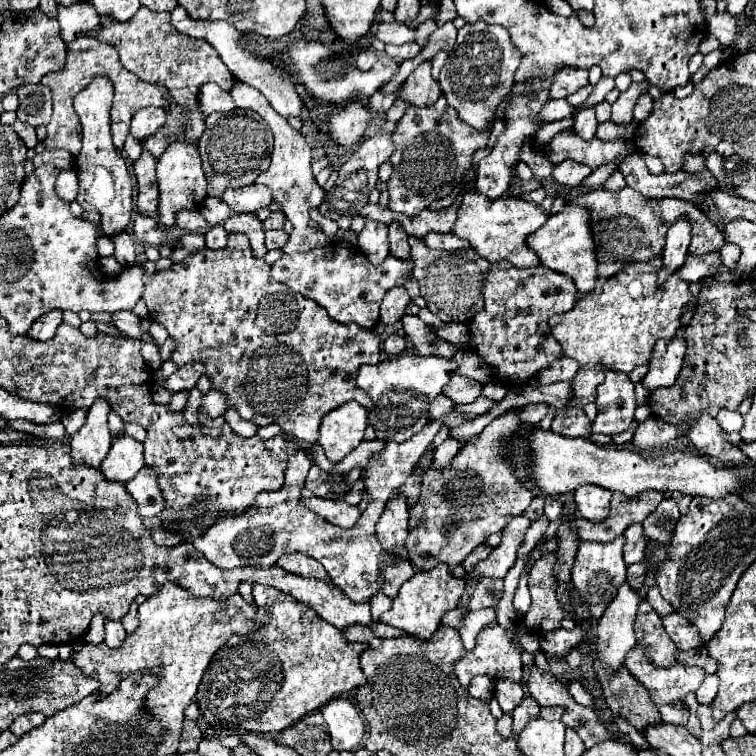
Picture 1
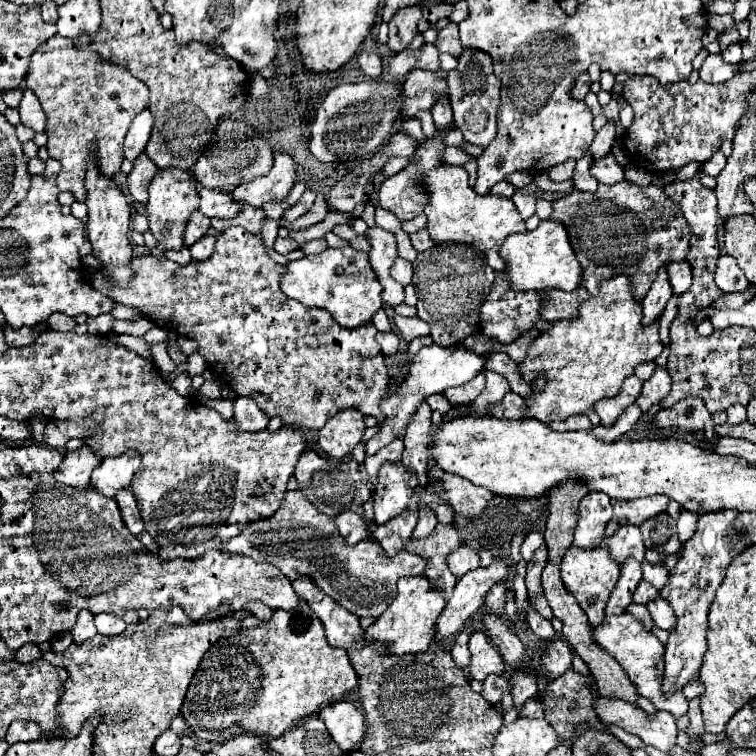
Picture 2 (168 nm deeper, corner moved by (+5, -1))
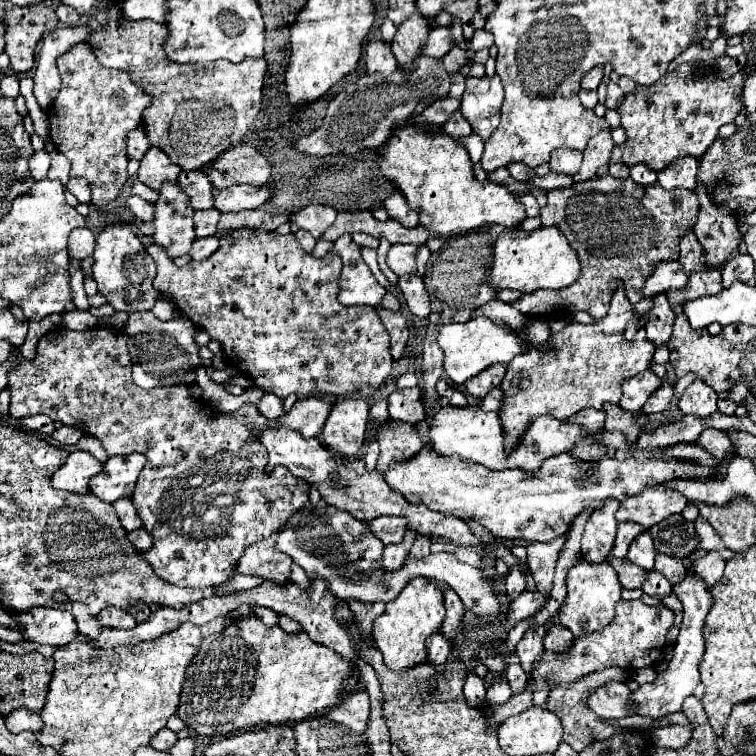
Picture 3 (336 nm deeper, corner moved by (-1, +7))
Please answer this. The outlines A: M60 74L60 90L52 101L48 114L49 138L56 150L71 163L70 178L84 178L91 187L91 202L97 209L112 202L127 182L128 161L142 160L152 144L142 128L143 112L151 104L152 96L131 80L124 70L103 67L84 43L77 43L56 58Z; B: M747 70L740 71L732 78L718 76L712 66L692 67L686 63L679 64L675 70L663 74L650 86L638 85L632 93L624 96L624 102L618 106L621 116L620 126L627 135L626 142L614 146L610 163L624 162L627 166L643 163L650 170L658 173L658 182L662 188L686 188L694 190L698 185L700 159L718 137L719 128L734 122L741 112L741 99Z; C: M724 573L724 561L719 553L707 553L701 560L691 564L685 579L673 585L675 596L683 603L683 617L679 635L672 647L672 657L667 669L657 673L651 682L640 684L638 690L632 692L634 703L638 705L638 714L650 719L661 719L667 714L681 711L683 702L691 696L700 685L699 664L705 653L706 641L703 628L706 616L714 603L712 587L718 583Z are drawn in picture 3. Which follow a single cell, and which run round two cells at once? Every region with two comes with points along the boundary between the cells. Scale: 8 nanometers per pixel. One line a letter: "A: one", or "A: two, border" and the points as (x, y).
A: two, border (141, 127), (136, 127), (127, 136), (125, 151), (129, 158)
B: two, border (699, 159), (694, 155), (682, 155), (657, 172)
C: two, border (689, 570), (700, 575), (711, 587)

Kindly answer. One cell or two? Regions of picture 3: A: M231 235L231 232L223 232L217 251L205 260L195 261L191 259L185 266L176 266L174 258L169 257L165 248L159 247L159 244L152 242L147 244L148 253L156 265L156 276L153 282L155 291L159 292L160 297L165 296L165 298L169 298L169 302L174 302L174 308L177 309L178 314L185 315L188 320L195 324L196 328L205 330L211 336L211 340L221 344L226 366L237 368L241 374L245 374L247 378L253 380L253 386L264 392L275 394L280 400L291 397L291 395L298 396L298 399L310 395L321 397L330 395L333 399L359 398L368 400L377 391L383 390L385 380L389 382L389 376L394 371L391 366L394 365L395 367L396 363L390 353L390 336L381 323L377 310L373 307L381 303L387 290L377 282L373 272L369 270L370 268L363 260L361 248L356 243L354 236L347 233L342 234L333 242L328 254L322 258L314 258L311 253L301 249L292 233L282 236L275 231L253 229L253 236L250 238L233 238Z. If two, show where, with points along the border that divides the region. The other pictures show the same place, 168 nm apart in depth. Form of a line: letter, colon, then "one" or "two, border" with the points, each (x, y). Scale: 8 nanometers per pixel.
A: two, border (329, 253), (333, 253), (341, 264), (335, 277), (335, 298), (343, 305), (372, 307)

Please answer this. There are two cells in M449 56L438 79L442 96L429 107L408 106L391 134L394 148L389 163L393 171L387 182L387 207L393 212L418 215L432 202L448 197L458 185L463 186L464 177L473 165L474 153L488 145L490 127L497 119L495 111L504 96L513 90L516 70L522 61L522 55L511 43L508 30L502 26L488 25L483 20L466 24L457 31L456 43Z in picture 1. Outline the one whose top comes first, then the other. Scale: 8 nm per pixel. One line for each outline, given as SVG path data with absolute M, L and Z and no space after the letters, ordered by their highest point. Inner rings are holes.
M483 20L466 24L457 31L456 43L449 56L438 79L448 104L457 111L459 119L474 129L491 127L497 119L495 111L499 103L513 90L516 70L522 61L522 55L511 43L508 30L488 25Z
M444 94L429 107L408 106L391 134L394 148L389 163L393 171L387 182L387 207L393 212L414 216L437 199L448 197L458 185L463 186L464 177L473 165L474 153L488 145L490 132L490 127L476 130L459 119Z

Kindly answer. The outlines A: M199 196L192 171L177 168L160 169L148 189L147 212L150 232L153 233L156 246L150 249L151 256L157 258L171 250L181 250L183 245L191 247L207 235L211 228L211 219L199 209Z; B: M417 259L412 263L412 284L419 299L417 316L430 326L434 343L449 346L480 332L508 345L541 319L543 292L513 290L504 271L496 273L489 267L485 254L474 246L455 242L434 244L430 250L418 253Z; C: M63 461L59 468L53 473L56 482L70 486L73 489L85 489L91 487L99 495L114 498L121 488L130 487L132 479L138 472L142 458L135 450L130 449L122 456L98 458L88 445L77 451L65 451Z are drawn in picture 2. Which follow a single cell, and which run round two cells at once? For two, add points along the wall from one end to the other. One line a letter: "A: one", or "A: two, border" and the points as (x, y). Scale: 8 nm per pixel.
A: two, border (197, 211), (189, 217), (185, 224), (183, 232), (184, 244)
B: two, border (496, 273), (485, 295), (485, 299), (480, 305), (479, 318), (477, 320), (479, 331)
C: two, border (102, 459), (90, 474), (90, 486)

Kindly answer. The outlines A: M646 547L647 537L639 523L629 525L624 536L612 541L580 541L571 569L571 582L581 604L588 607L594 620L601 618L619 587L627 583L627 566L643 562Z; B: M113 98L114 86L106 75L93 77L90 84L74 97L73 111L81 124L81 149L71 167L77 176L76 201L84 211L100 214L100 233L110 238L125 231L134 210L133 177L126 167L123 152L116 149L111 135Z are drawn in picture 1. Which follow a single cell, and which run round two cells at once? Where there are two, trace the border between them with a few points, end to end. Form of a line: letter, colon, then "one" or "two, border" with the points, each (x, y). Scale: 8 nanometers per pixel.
A: two, border (624, 536), (622, 557), (627, 565)
B: one

